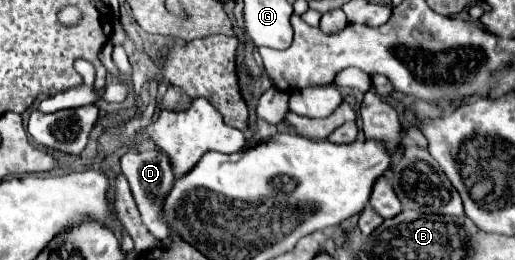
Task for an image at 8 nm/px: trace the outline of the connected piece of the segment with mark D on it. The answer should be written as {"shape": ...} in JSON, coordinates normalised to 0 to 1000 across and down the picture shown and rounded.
{"shape":[[[250,577],[239,608],[235,608],[235,662],[247,685],[258,762],[266,777],[266,800],[274,815],[274,846],[285,869],[285,885],[305,915],[305,923],[320,923],[328,908],[324,869],[313,854],[313,785],[317,762],[324,754],[324,738],[336,715],[336,654],[332,654],[332,623],[324,608],[324,592],[309,585],[309,577],[285,577],[285,585],[270,585],[270,577]]]}

